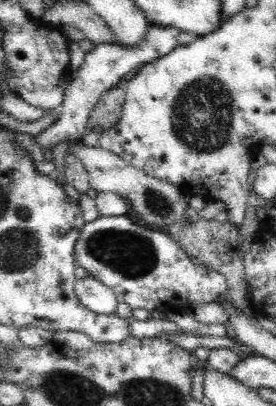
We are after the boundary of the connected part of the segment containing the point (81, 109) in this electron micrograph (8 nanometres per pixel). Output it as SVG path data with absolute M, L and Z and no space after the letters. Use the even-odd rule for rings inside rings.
M150 25L145 38L135 46L123 48L111 43L95 44L94 49L85 55L84 64L76 71L76 79L65 85L64 99L58 108L59 118L40 133L34 134L34 143L38 143L41 149L44 149L44 147L53 148L62 139L80 140L86 131L90 112L102 94L114 87L116 83L120 83L126 74L138 69L139 66L151 63L170 53L178 46L176 36L180 32L182 31L176 28Z

